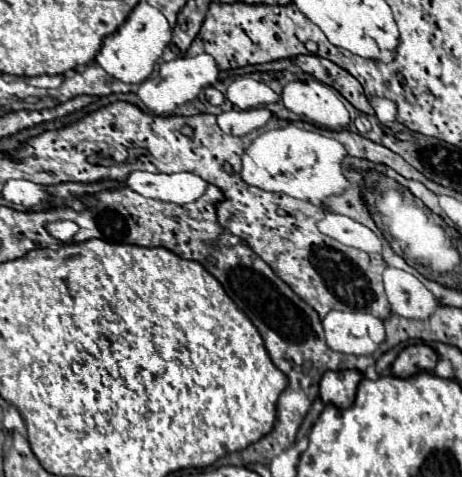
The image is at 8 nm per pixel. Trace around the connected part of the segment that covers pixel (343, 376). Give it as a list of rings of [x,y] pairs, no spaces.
[[[359,370],[325,372],[321,378],[321,400],[325,404],[335,404],[337,408],[349,408],[361,378],[363,374]]]

